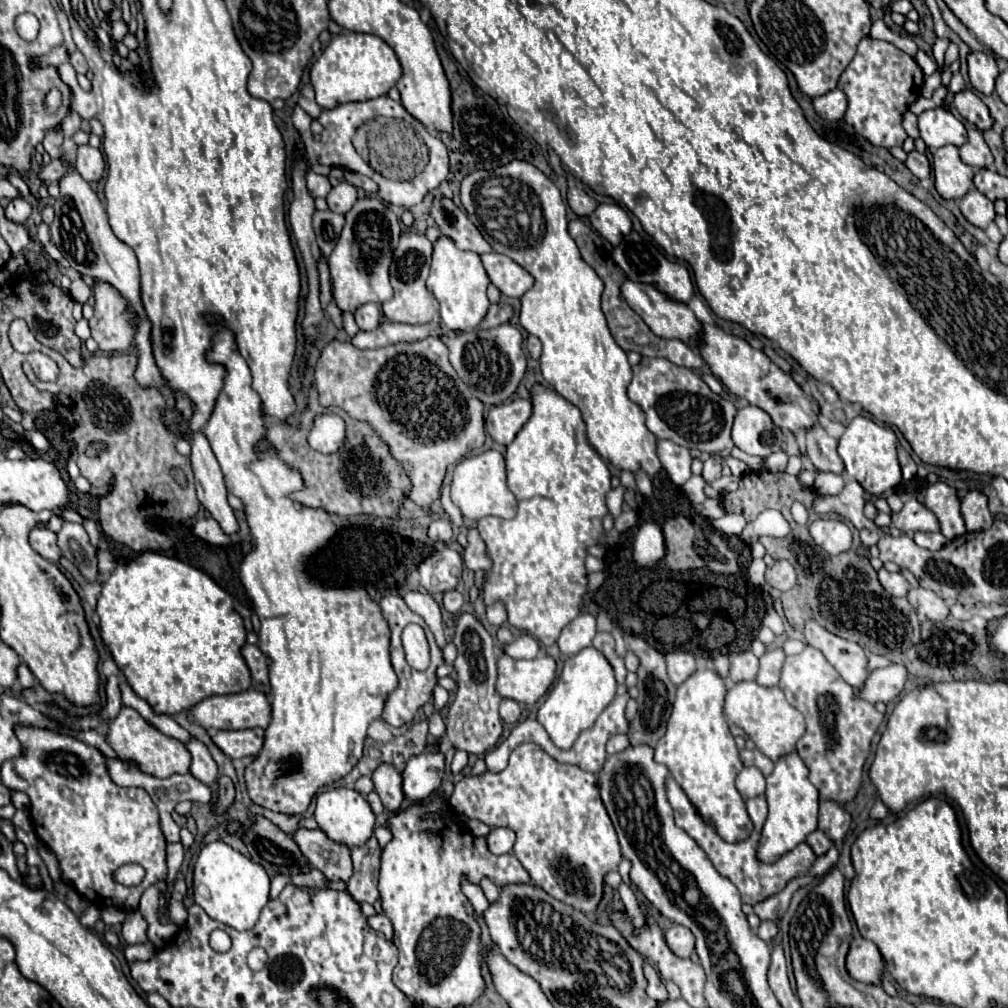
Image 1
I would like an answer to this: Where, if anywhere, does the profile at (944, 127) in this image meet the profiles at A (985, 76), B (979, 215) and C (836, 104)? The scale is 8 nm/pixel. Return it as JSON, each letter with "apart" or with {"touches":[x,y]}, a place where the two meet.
{"A":"apart","B":"apart","C":"apart"}

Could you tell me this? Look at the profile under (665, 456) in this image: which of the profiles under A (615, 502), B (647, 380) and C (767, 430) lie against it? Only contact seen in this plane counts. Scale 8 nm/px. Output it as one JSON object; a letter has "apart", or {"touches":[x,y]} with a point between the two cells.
{"A":"apart","B":{"touches":[674,442]},"C":"apart"}

